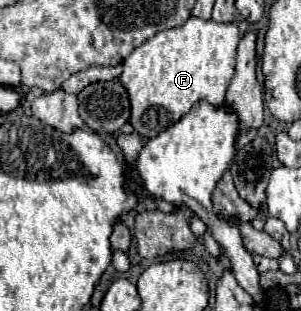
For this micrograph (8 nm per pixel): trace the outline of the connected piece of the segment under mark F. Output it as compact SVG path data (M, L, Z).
M191 16L183 26L157 32L151 40L135 48L131 56L123 60L123 74L119 76L131 100L129 122L133 124L133 128L141 136L153 138L163 130L167 130L169 126L173 126L177 120L181 120L181 116L185 116L199 100L205 100L215 108L219 108L225 100L225 90L235 74L235 56L237 56L239 40L241 40L241 32L235 24L217 24L213 20L201 20Z

